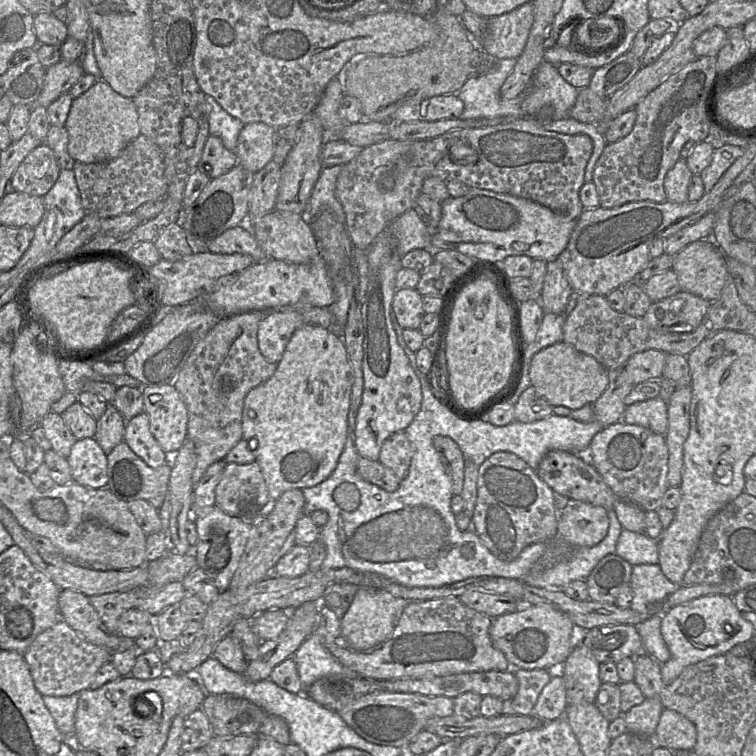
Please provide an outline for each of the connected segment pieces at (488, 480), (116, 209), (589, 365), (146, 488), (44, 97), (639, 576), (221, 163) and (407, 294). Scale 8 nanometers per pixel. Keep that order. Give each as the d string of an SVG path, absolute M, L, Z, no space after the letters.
M505 451L492 454L479 467L477 488L474 531L497 558L510 562L533 543L557 542L554 491L520 457Z
M143 134L130 142L115 159L100 163L75 161L73 171L80 192L81 203L86 213L96 214L102 219L134 213L144 203L164 199L167 194L163 155L159 147Z
M557 342L537 352L530 364L531 386L547 402L555 406L565 406L571 410L593 404L609 384L608 369L594 357L578 351L571 344Z
M122 441L107 454L107 474L109 489L117 498L129 503L134 500L145 500L159 509L168 492L172 467L170 461L158 468L149 467L131 448Z
M61 59L46 70L43 88L35 105L48 108L57 98L69 92L84 74L80 63Z
M659 564L633 566L630 586L633 591L630 609L635 612L661 606L661 603L680 587L664 575Z
M209 135L197 169L212 180L227 173L237 164L236 153L226 149L220 138Z
M397 289L392 301L392 311L403 329L418 329L426 314L422 296L414 289Z

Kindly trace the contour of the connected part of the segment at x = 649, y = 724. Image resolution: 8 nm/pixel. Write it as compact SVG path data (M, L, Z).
M659 697L645 698L627 713L620 714L625 720L626 732L647 737L653 740L653 735L660 720L664 707Z

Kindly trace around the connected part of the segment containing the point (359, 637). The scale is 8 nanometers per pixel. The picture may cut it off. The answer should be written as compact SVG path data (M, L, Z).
M360 587L356 592L354 600L352 601L349 609L341 619L340 641L342 641L350 649L356 651L369 651L376 648L377 646L382 645L392 635L404 607L409 602L413 601L397 598L384 589Z

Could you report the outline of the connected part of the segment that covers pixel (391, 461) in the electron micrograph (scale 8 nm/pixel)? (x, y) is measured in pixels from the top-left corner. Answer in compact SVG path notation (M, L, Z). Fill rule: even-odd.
M405 430L393 433L382 443L378 460L400 480L406 477L411 459L412 447Z

